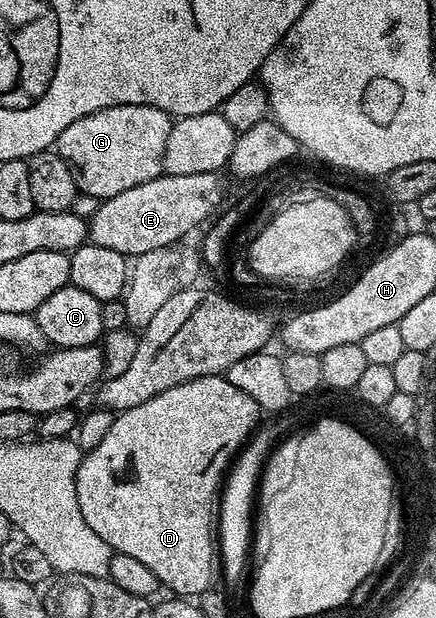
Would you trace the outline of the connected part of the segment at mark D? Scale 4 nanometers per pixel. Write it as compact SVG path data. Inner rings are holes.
M200 376L198 380L149 398L149 402L141 406L118 413L115 416L119 424L117 432L121 432L123 440L131 438L131 450L137 450L125 452L123 460L125 470L133 470L135 458L135 486L119 486L123 500L111 496L111 500L79 503L87 525L111 549L143 563L163 588L172 588L170 591L176 597L198 597L213 584L211 571L217 568L213 505L233 457L252 435L257 415L249 394L235 388L235 400L223 396L219 378ZM190 412L195 415L196 429L187 425Z

